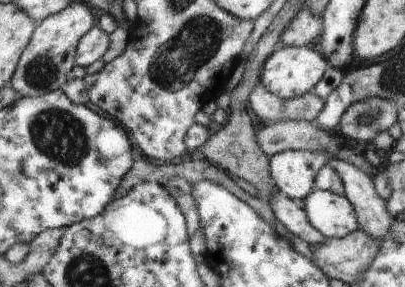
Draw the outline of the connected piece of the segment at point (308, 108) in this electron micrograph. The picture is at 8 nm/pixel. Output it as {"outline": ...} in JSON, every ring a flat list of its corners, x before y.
{"outline":[[257,83,249,95,248,107,267,123,289,119,315,122,323,110,324,102,313,91,300,97,282,99,269,93,261,83]]}

